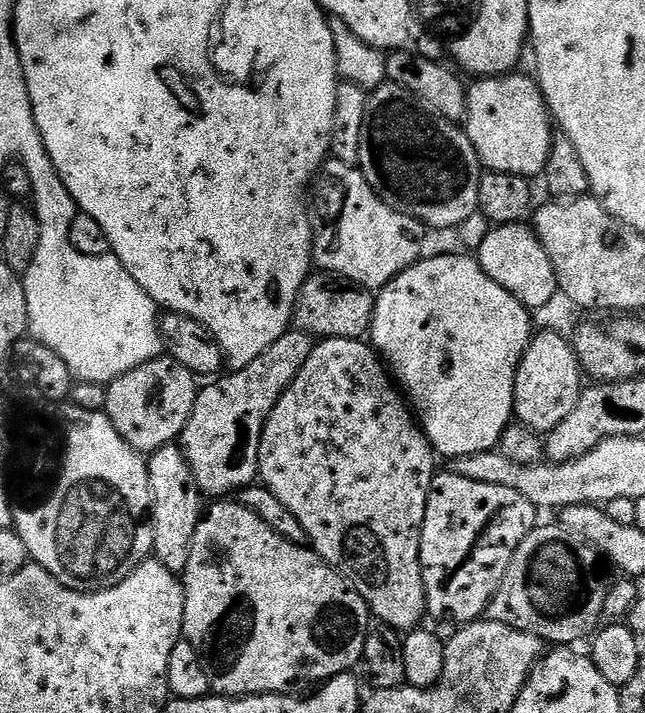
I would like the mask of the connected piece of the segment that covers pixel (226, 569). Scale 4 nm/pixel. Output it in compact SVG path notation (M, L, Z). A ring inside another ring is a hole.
M216 500L204 508L200 521L193 523L190 535L186 540L186 551L184 556L184 580L182 576L182 596L184 592L184 614L180 618L180 624L184 627L183 639L189 648L196 653L200 667L207 674L209 681L221 680L224 684L241 684L243 691L248 694L259 694L261 692L279 693L287 684L296 680L296 675L303 670L307 664L316 664L319 660L327 658L331 652L336 652L352 636L356 623L360 620L360 608L362 601L359 591L354 587L353 581L343 576L337 569L333 568L327 560L320 557L319 552L295 539L288 539L282 533L275 532L265 520L258 514L254 514L244 503L232 500Z

